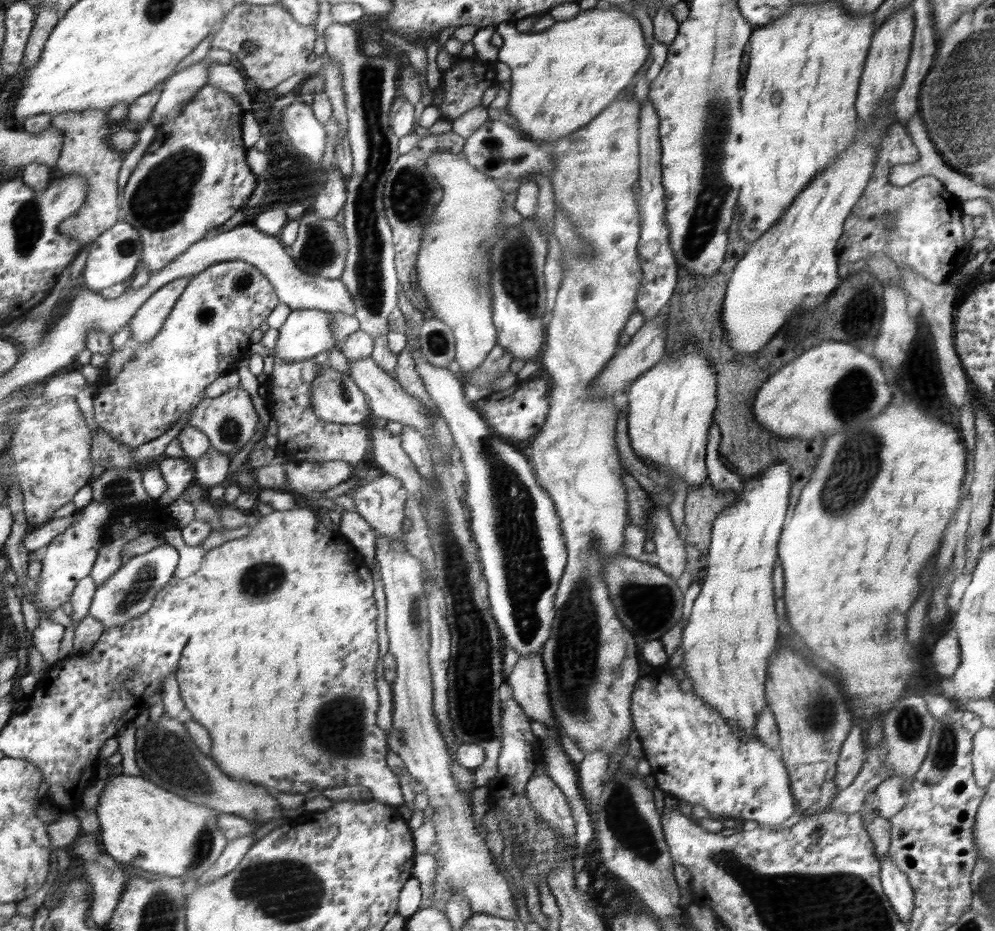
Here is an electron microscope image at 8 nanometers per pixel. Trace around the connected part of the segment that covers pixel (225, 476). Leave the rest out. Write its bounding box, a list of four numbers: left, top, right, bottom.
[194,447,233,489]

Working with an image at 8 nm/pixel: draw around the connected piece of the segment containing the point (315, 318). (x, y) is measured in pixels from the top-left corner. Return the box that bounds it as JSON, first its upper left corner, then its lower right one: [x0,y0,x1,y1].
[273,308,335,362]

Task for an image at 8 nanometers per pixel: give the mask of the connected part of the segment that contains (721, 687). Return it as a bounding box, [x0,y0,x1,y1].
[681,463,792,730]

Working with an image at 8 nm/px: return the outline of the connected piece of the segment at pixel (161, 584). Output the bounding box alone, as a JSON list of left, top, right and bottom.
[90,544,182,631]

